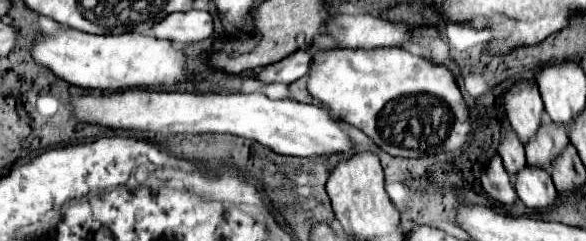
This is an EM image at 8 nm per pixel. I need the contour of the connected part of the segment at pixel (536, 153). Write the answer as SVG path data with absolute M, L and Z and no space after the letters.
M545 116L537 134L525 146L527 164L549 168L551 160L557 154L561 154L561 150L567 144L569 144L569 138L567 138L567 130L563 130L563 124L555 124Z

